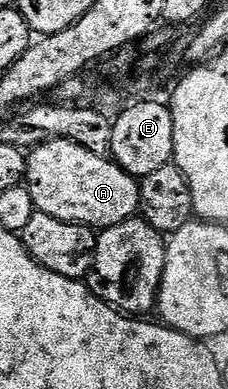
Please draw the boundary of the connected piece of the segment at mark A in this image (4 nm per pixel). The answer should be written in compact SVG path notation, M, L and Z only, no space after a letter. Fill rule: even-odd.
M50 140L47 144L41 144L29 153L26 162L24 187L32 194L37 211L52 214L52 218L60 218L64 222L85 224L95 230L116 226L139 211L138 185L139 181L129 176L113 159L92 154L71 140Z

